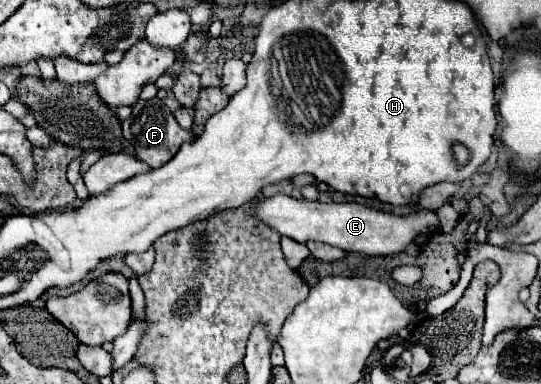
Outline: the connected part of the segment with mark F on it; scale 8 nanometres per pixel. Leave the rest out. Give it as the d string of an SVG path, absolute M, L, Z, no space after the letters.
M159 98L137 100L133 104L131 116L121 126L123 126L123 136L129 140L129 144L133 144L133 148L137 152L137 158L143 160L145 164L149 164L151 168L161 168L163 164L167 164L177 154L177 150L179 150L181 144L195 140L193 132L183 130L175 122L175 118L169 112L169 108L165 106L165 102L159 100Z

